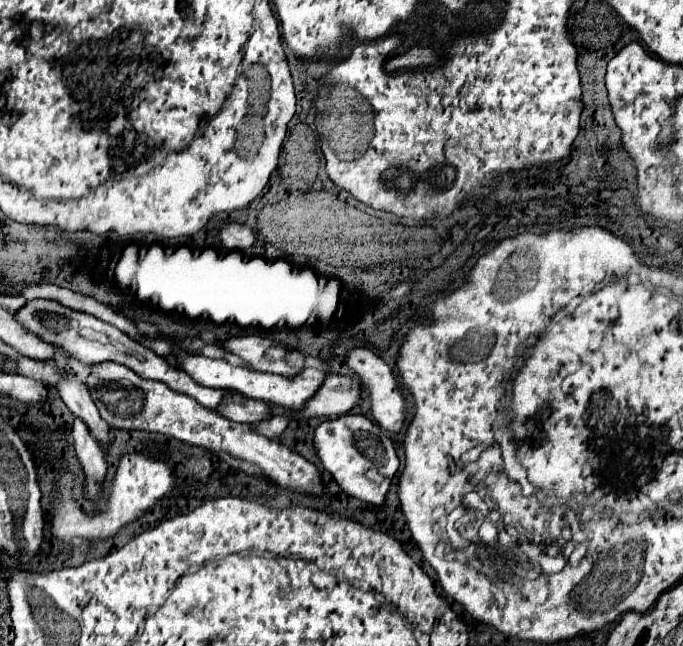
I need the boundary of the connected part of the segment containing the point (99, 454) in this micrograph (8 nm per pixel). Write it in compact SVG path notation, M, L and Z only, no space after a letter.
M74 418L72 436L74 436L76 456L78 456L84 472L86 472L86 490L88 490L90 498L96 498L100 484L106 476L106 468L108 468L106 454L104 454L100 442L90 434L84 420Z

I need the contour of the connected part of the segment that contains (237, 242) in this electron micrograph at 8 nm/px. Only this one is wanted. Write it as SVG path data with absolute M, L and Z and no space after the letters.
M224 222L218 226L216 236L220 238L220 246L226 250L246 250L254 244L254 232L236 222Z

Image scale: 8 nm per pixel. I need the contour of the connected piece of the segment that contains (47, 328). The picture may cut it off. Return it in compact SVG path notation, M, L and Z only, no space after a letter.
M54 300L26 302L24 308L20 312L16 312L16 320L20 320L20 324L24 324L24 328L28 328L28 332L36 332L42 340L48 340L48 344L56 344L56 346L64 348L64 352L68 352L68 356L72 356L74 360L78 360L82 364L96 364L96 362L106 362L106 360L124 364L124 366L132 368L138 376L142 376L146 380L160 380L160 382L168 384L172 390L192 396L194 400L204 404L204 408L210 408L210 410L216 410L226 396L238 394L234 390L216 390L216 388L206 388L206 386L194 382L184 370L172 368L166 360L160 360L160 356L156 356L150 348L136 344L130 336L124 336L124 332L120 332L112 324L104 324L102 320L96 320L84 312L72 312L72 308L64 308L62 304L56 304Z

